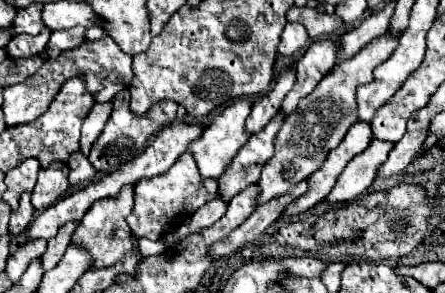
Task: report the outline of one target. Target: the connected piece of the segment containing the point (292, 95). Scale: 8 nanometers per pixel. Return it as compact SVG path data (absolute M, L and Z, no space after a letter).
M332 40L314 42L304 52L304 56L294 64L296 84L284 98L284 104L280 108L282 118L288 118L288 114L296 110L298 100L306 98L320 84L320 80L334 68L334 62L336 62L336 42Z

